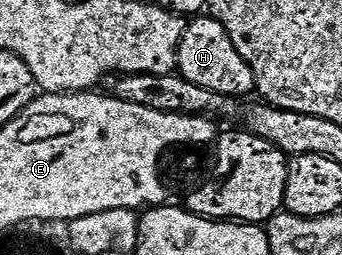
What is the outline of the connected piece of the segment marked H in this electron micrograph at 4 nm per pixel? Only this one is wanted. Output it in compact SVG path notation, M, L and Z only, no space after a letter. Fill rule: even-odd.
M195 17L188 22L187 29L179 46L178 74L183 75L193 85L201 85L201 89L209 89L218 95L240 97L256 90L255 74L251 66L237 53L231 40L231 34L213 17Z

